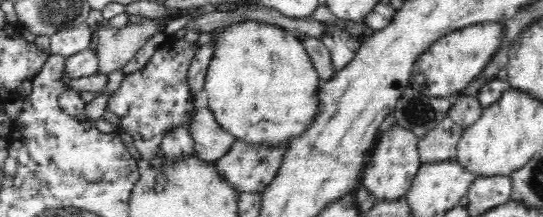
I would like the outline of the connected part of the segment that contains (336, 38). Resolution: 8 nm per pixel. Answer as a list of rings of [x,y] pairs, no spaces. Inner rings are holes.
[[[337,26],[323,35],[321,41],[330,50],[335,71],[341,70],[351,62],[361,44],[357,38],[351,36],[351,33],[347,33],[347,30],[339,29]]]

